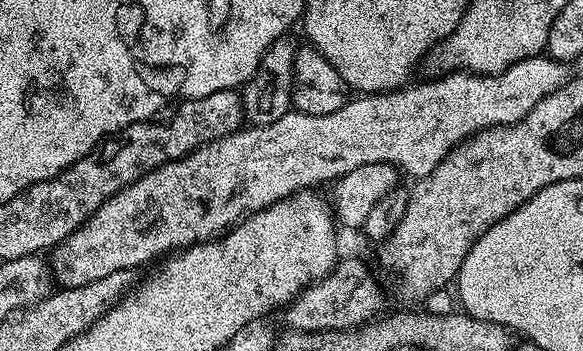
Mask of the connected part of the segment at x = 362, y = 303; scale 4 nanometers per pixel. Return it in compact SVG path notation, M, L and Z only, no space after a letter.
M338 259L337 264L321 280L285 305L286 329L294 332L342 332L344 328L360 328L378 315L385 292L373 272L361 260Z

